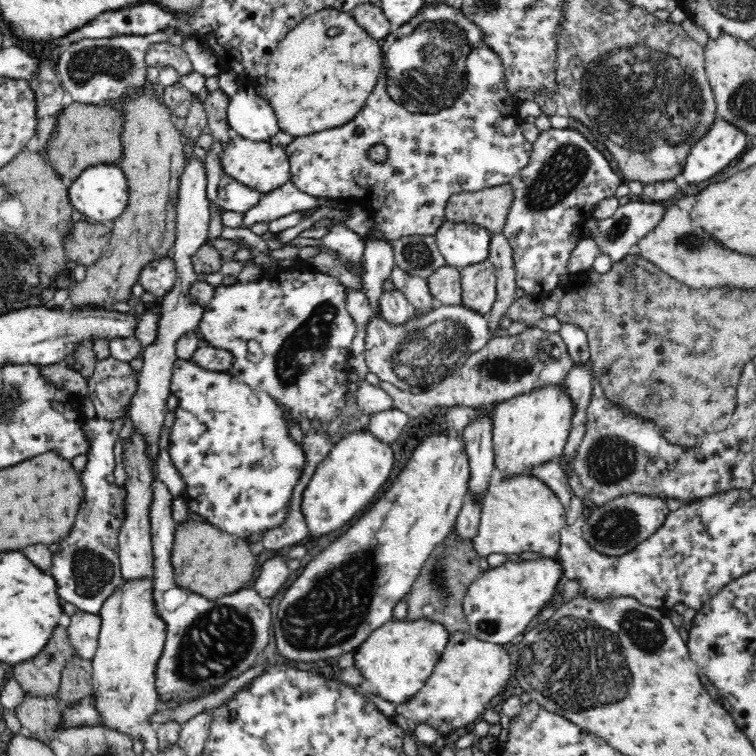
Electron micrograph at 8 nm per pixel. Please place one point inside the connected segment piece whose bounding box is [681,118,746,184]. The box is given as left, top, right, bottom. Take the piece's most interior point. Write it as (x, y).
(717, 149)

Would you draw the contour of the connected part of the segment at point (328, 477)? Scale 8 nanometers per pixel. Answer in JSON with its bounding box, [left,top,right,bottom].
[302,428,394,537]

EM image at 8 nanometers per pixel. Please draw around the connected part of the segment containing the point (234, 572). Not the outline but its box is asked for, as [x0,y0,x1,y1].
[171,523,256,600]

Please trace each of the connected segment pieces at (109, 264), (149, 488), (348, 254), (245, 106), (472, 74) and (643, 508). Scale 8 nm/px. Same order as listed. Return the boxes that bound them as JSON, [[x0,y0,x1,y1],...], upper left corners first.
[[68,85,186,307],[118,430,157,579],[321,221,365,262],[226,84,281,142],[285,5,533,241],[581,494,671,556]]

